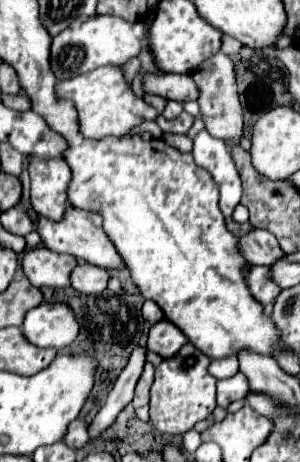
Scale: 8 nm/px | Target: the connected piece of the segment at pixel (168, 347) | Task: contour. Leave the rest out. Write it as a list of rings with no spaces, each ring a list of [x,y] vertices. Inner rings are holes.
[[[168,319],[158,321],[156,325],[152,325],[150,333],[148,333],[148,351],[158,353],[160,357],[170,357],[174,353],[178,353],[178,349],[182,349],[182,345],[186,345],[188,339],[186,335]]]

